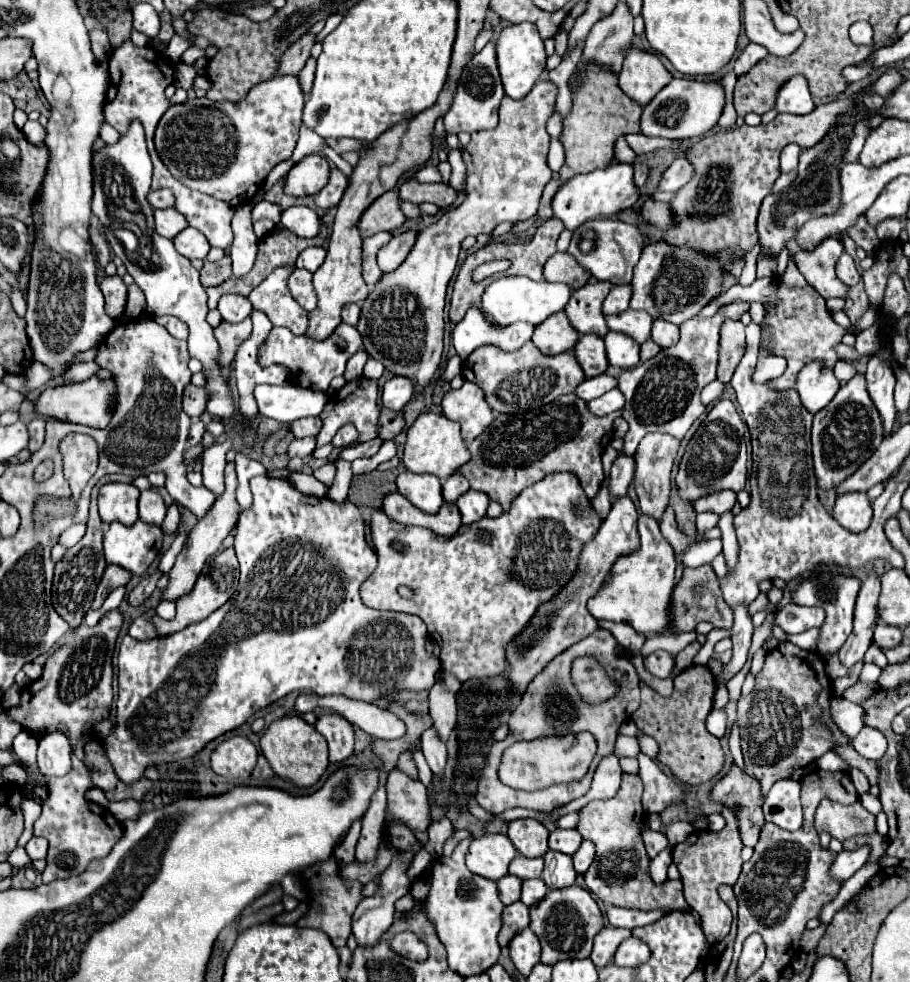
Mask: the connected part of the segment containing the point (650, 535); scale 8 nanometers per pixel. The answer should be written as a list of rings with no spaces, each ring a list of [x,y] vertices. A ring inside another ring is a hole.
[[[640,514],[638,518],[640,550],[622,556],[612,566],[610,580],[598,590],[598,594],[588,602],[590,614],[600,620],[626,622],[638,634],[672,634],[672,590],[676,586],[676,560],[672,546],[662,538],[660,524],[654,518]]]

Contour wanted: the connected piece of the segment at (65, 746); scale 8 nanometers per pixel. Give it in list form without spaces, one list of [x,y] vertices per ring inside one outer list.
[[[62,732],[46,734],[38,742],[38,768],[44,776],[66,776],[72,766],[72,746]]]

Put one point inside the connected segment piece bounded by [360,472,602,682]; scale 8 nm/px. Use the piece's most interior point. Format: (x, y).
(478, 589)

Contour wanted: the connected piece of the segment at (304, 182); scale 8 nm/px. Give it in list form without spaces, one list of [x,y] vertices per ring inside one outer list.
[[[310,154],[302,158],[286,176],[286,192],[292,196],[312,196],[322,186],[326,186],[330,178],[330,164],[324,156]]]

